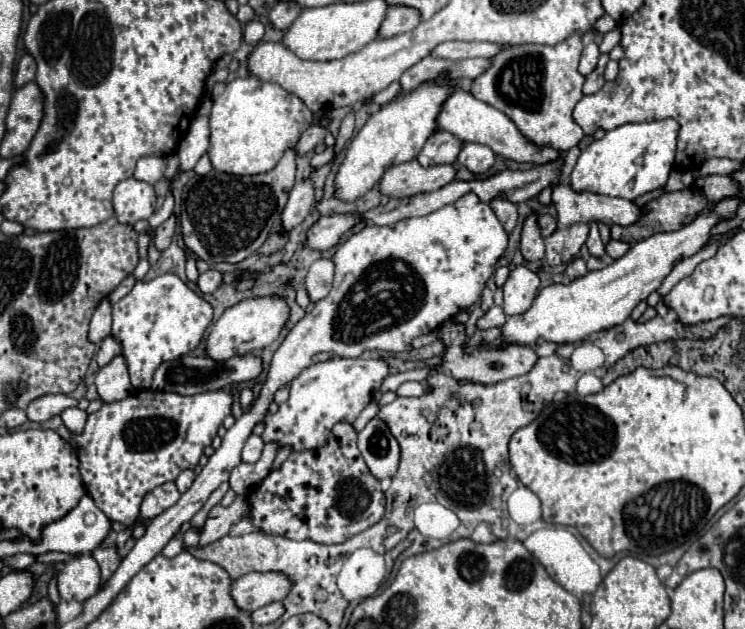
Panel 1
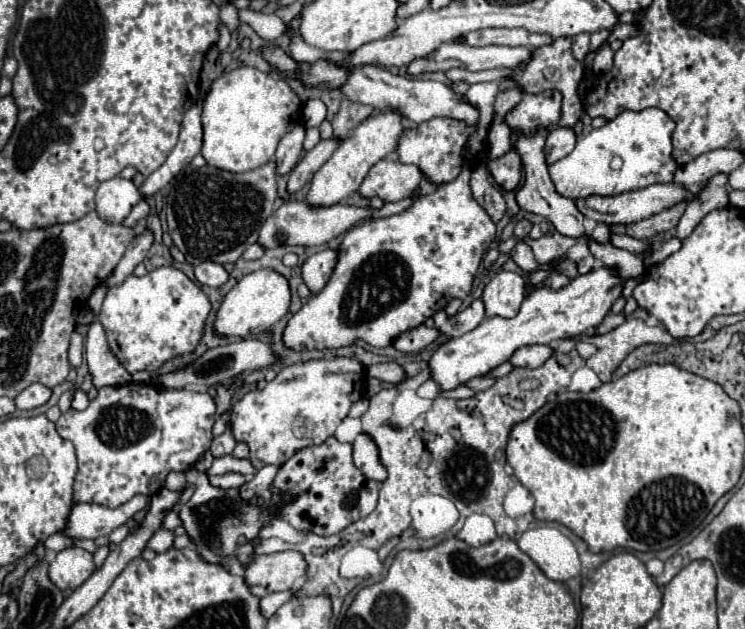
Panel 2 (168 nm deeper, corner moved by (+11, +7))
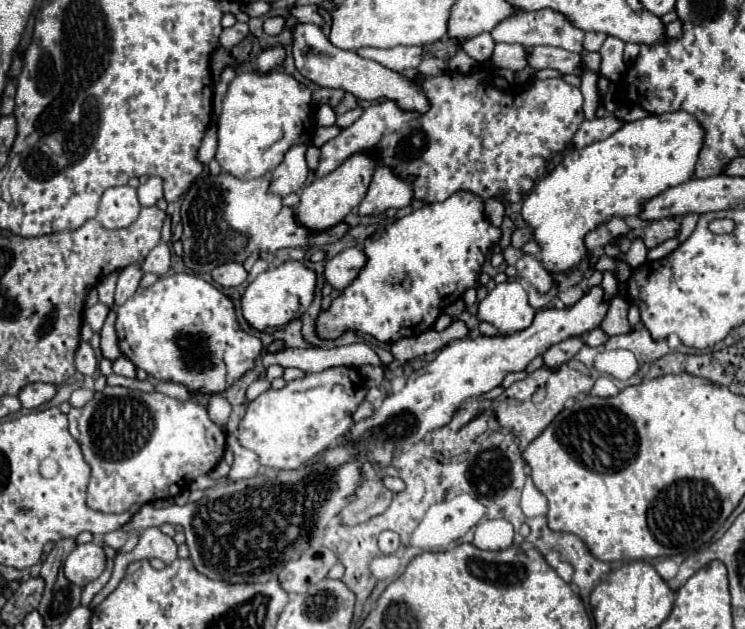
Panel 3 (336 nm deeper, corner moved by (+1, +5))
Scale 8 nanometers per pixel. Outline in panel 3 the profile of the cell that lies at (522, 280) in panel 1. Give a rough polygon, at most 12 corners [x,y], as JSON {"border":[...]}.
{"border":[[519,280],[497,284],[477,316],[501,332],[533,322]]}

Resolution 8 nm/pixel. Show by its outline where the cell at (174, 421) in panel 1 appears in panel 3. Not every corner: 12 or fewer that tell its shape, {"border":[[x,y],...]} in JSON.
{"border":[[105,386],[71,408],[87,506],[181,494],[223,458],[203,402]]}

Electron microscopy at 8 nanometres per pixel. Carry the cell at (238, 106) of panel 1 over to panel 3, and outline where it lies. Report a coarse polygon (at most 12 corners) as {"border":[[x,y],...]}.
{"border":[[241,72],[217,120],[215,160],[241,180],[315,136],[311,90]]}

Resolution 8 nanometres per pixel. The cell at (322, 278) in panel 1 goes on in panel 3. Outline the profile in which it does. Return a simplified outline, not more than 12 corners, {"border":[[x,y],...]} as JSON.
{"border":[[347,248],[325,262],[323,276],[343,290],[365,262]]}

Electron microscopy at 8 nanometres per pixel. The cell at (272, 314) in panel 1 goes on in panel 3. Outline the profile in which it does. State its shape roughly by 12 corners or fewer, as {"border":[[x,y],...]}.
{"border":[[301,262],[261,272],[241,296],[243,318],[263,332],[299,318],[315,272]]}

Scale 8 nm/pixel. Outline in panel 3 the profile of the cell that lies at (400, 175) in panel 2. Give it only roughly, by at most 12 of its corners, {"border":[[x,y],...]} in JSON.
{"border":[[377,166],[359,214],[413,202],[415,176]]}

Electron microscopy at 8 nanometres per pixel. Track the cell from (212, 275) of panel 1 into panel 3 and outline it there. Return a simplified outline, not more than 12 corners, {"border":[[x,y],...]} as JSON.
{"border":[[229,262],[211,272],[219,286],[239,286],[247,272],[241,264]]}

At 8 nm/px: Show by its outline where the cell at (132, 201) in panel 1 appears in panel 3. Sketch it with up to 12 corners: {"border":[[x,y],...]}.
{"border":[[113,186],[101,198],[97,220],[125,228],[139,216],[135,188]]}

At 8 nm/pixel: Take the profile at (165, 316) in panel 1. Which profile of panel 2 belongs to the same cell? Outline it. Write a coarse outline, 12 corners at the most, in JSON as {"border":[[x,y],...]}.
{"border":[[181,270],[109,288],[99,322],[129,374],[197,348],[211,312]]}

